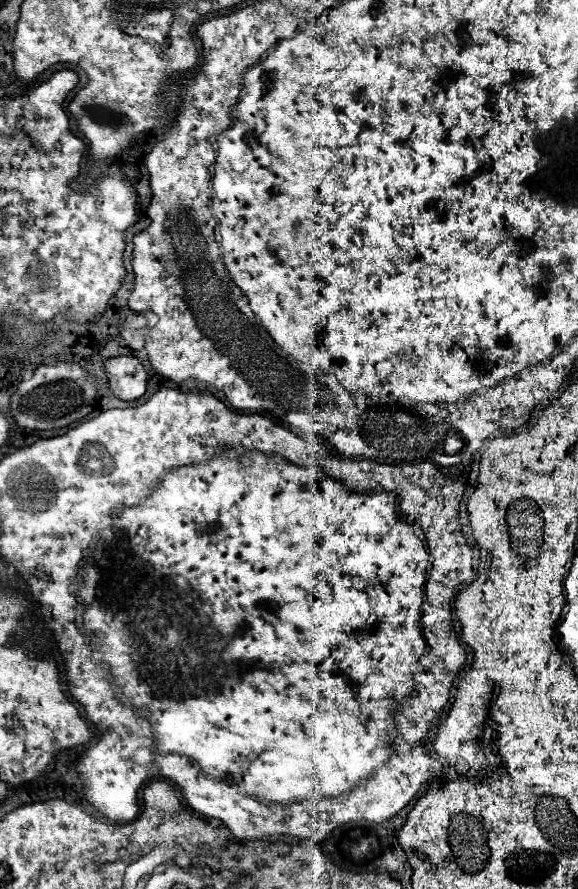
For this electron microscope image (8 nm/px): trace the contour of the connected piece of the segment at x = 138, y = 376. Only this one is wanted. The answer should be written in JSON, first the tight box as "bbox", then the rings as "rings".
{"bbox":[106,355,146,401],"rings":[[[122,355],[106,361],[106,375],[114,395],[120,399],[132,401],[140,399],[146,393],[146,369],[140,359],[134,355]]]}

